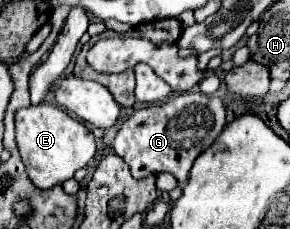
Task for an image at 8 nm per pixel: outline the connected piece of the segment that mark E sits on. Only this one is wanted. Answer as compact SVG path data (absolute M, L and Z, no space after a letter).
M38 104L16 112L16 144L26 164L26 172L36 188L52 188L74 178L74 172L84 168L96 154L94 134L58 106Z

